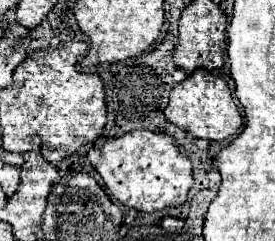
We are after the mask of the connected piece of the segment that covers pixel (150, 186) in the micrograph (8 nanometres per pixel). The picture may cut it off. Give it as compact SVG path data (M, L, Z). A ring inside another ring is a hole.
M134 130L120 138L114 138L88 152L88 160L102 176L104 186L124 206L140 212L156 212L170 206L182 206L194 186L192 162L186 152L176 146L176 140L168 134L156 134L150 130Z

